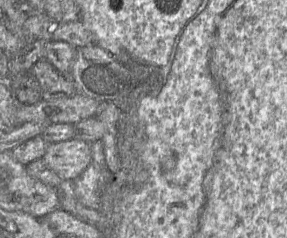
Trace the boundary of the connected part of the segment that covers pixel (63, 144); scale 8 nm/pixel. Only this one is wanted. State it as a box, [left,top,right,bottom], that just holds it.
[42,138,91,180]

